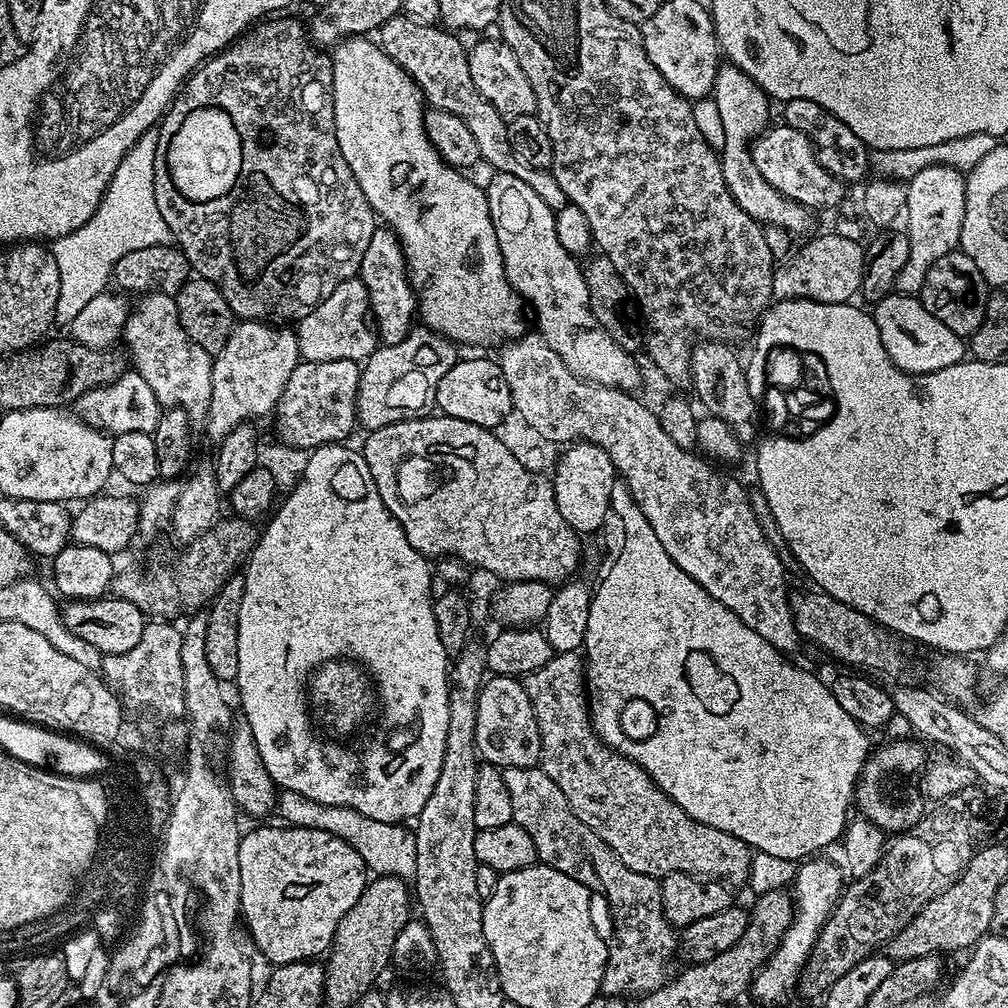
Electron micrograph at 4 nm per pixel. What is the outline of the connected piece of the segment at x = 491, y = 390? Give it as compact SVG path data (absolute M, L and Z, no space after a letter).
M457 359L454 366L438 382L435 407L450 418L462 418L462 422L474 422L483 428L495 430L500 422L513 410L510 386L506 386L506 374L502 374L499 363L492 360Z

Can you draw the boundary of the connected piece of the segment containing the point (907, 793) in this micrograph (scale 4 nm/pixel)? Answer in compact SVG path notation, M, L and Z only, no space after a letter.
M915 739L895 740L884 742L880 749L873 751L864 770L860 773L860 779L854 793L855 803L860 803L863 819L874 822L879 828L884 829L888 834L900 834L911 829L913 824L917 824L922 818L920 804L912 797L912 792L908 788L917 787L918 780L912 775L919 773L925 767L923 743Z

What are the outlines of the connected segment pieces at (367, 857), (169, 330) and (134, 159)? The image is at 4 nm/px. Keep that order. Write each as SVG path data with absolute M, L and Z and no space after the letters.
M281 791L274 805L275 815L280 815L285 825L294 828L318 828L333 837L345 840L362 854L369 873L376 876L399 876L408 882L416 875L416 834L403 823L387 824L372 820L347 806L325 806L308 800L296 792Z
M152 290L137 300L140 301L134 304L134 310L128 313L122 337L122 344L128 347L126 356L131 367L146 380L161 406L181 408L194 422L203 421L212 393L213 353L202 350L182 330L175 295Z
M158 131L144 132L122 162L118 162L118 170L114 170L114 178L104 191L98 210L86 223L78 226L78 230L51 241L54 262L58 262L57 325L70 326L90 303L90 298L99 296L109 287L112 267L122 254L172 240L172 232L162 214L158 214L158 202L154 198L154 154L157 150Z

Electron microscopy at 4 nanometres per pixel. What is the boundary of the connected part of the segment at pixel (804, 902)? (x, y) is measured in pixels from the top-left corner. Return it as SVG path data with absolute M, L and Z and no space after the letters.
M824 858L805 859L797 867L801 868L796 872L792 921L781 938L776 953L770 957L767 964L762 965L759 974L752 980L750 996L764 1004L780 1004L791 992L797 991L800 971L803 970L808 955L814 950L814 944L820 931L824 929L824 923L831 918L836 903L840 901L841 891L846 884L846 880L840 877L841 865L820 859Z

